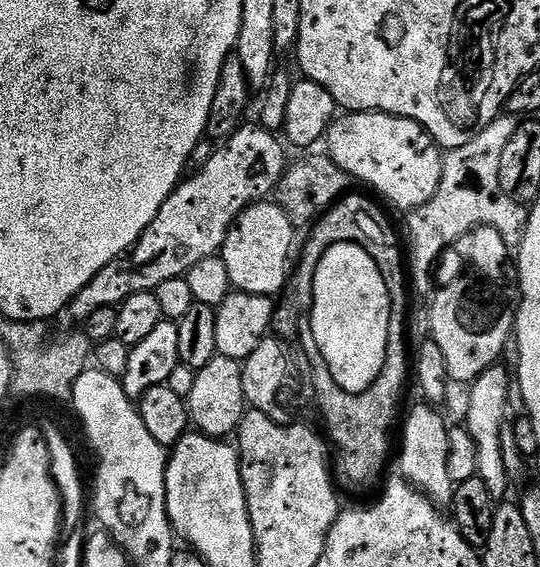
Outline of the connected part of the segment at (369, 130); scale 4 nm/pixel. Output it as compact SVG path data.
M351 112L331 124L324 137L324 148L348 177L375 188L388 203L398 208L413 210L424 206L440 184L443 149L419 124L408 118L387 112Z

